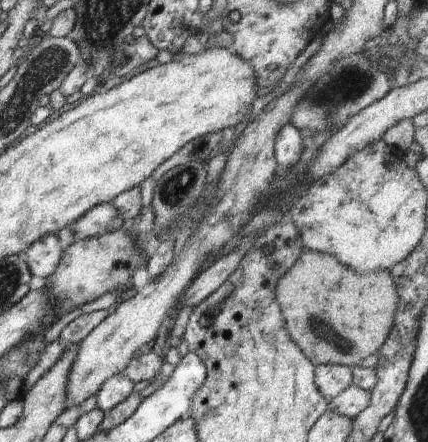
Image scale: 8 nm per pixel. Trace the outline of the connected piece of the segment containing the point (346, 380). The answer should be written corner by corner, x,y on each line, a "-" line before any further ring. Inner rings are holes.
331,363
317,365
314,375
317,388
328,401
353,386
352,370
347,365

